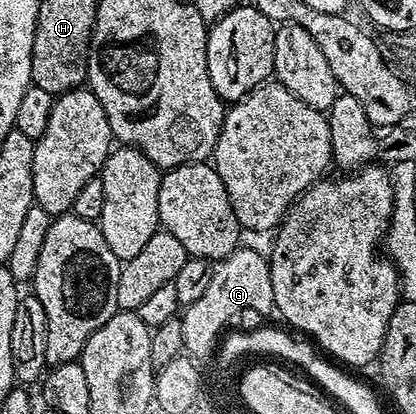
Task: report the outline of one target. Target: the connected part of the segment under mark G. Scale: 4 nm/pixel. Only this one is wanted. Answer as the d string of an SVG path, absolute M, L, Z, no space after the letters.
M239 248L233 250L227 258L214 266L212 281L208 284L208 289L200 295L200 300L196 300L190 306L181 311L180 317L184 328L183 347L185 353L195 360L210 358L215 349L220 345L220 339L229 330L253 330L265 323L269 314L273 315L274 297L272 296L272 276L270 275L270 263L267 255L258 250L245 250Z

